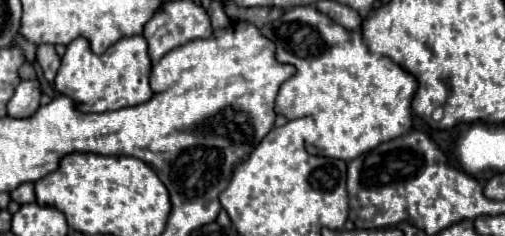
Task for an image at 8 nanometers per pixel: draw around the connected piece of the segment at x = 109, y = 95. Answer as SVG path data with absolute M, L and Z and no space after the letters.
M143 36L121 38L103 54L91 52L85 38L75 38L71 44L67 44L67 50L61 58L61 66L55 76L55 90L63 96L69 96L81 112L119 110L127 106L137 106L151 98L149 70L151 60Z

